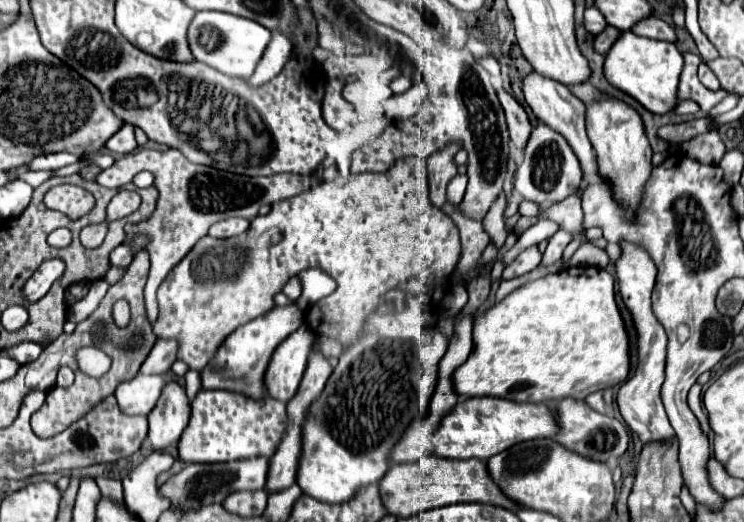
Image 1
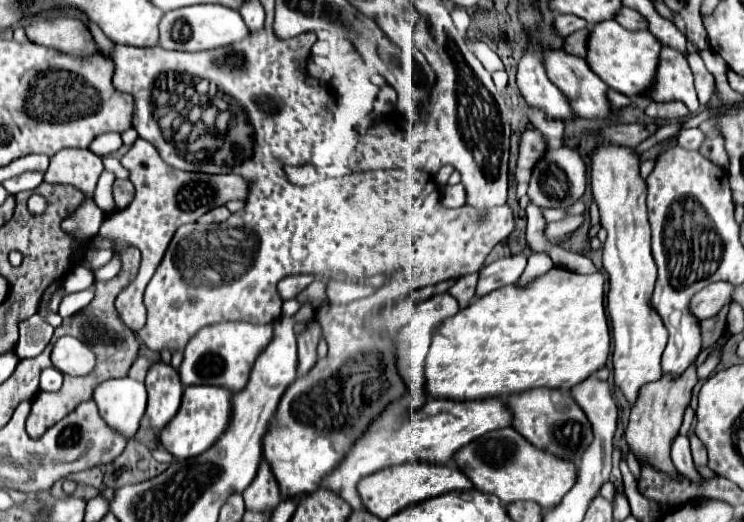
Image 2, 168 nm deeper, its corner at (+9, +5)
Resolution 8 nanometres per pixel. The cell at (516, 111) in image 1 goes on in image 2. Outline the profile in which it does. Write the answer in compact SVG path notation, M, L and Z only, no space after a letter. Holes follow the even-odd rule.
M523 130L519 136L519 156L517 156L517 168L531 170L535 162L545 152L545 140L537 130Z

